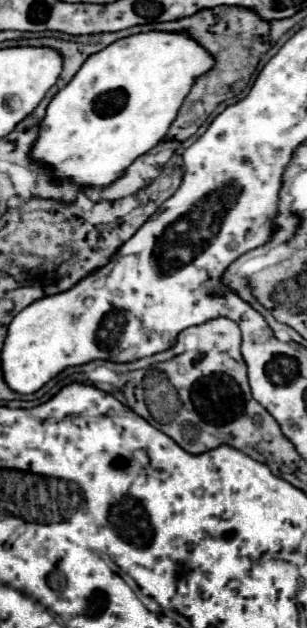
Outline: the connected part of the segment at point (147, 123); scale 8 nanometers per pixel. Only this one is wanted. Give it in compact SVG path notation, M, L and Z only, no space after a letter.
M149 31L119 39L91 55L67 87L51 99L43 121L39 123L39 135L29 157L41 167L49 167L55 183L63 181L75 187L107 187L119 179L139 155L153 149L165 137L191 85L211 67L213 57L187 33Z

